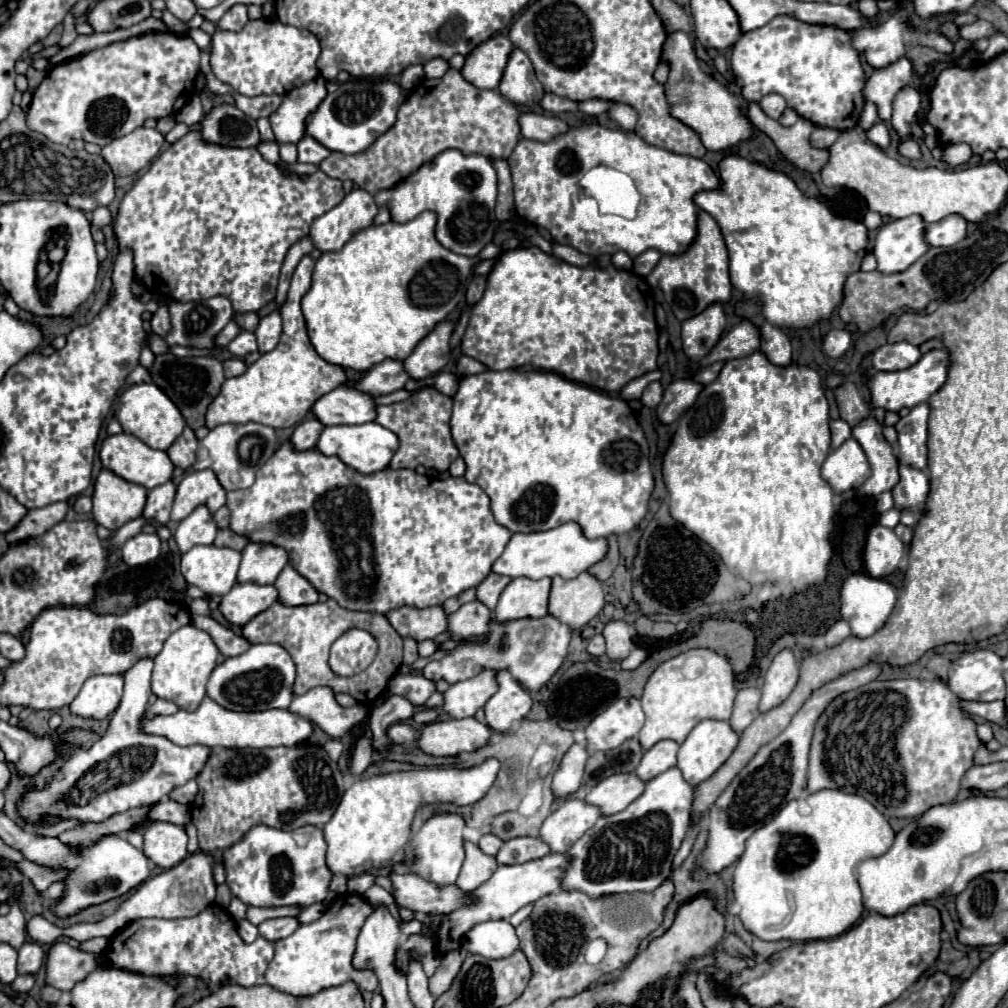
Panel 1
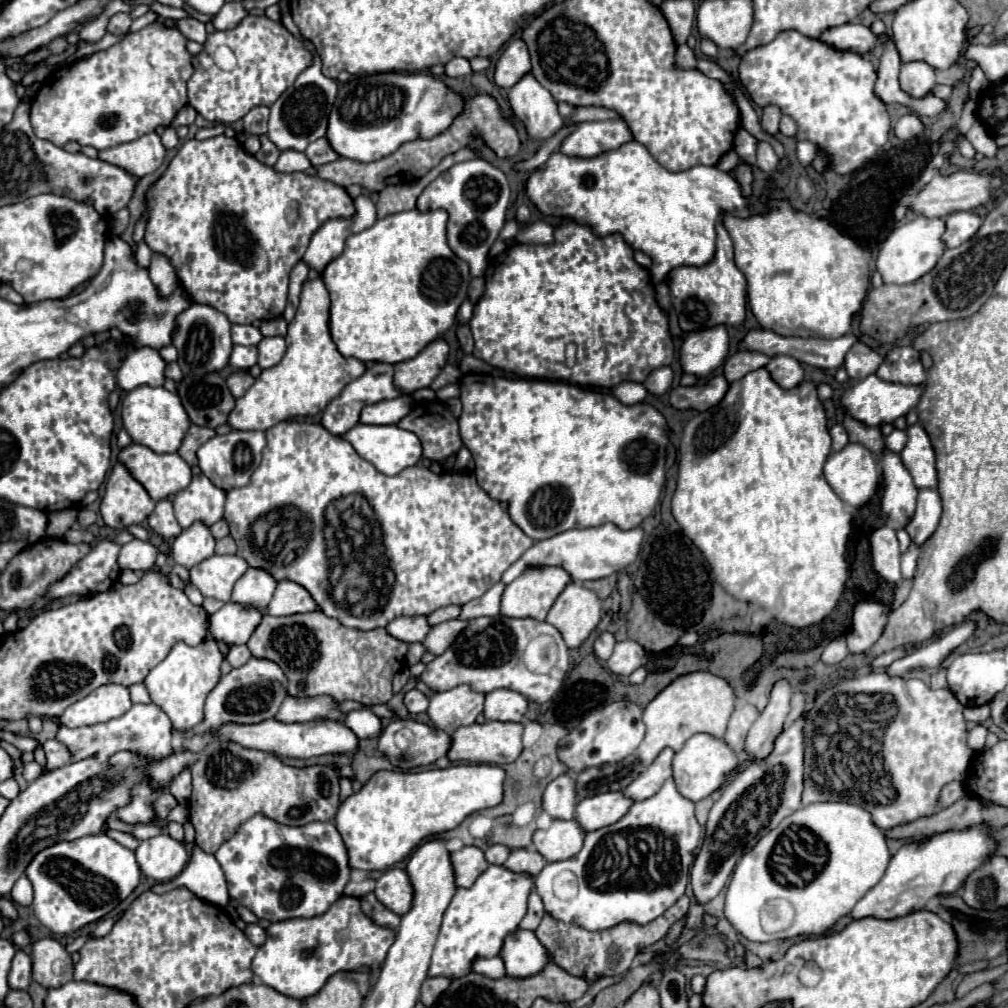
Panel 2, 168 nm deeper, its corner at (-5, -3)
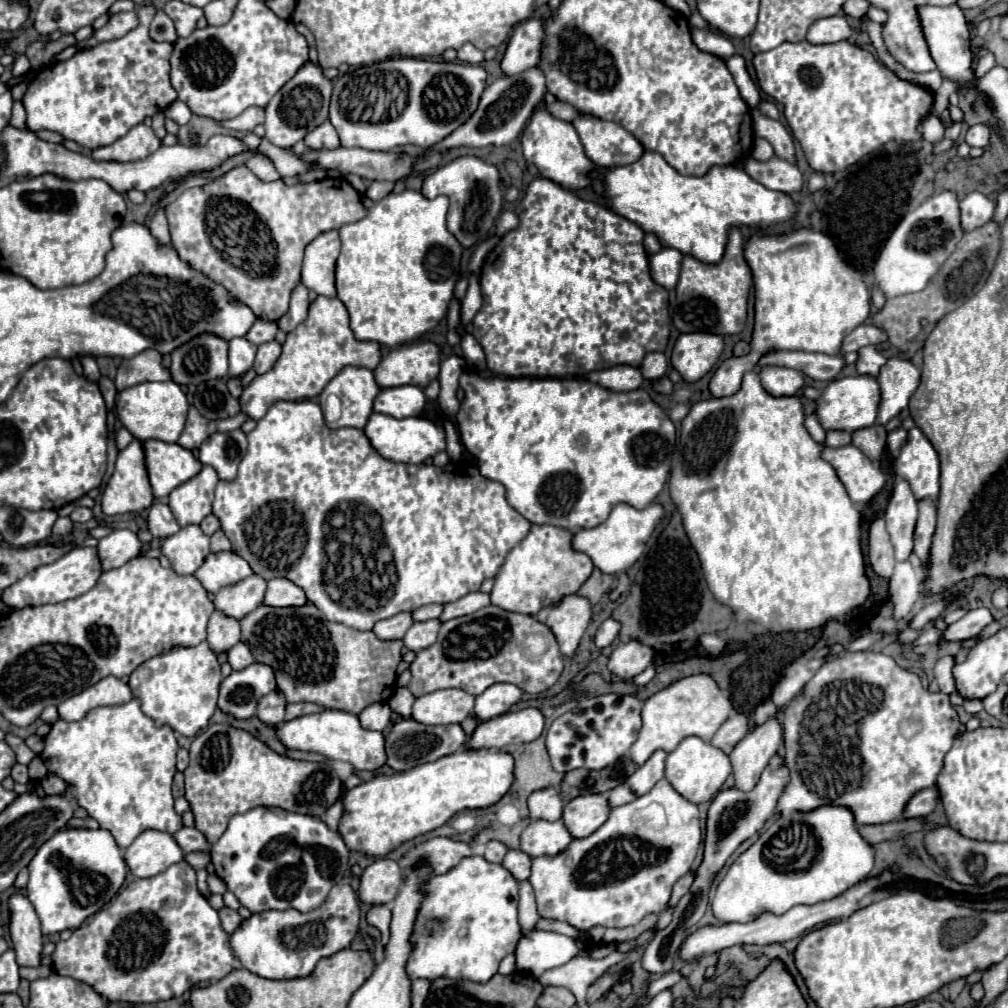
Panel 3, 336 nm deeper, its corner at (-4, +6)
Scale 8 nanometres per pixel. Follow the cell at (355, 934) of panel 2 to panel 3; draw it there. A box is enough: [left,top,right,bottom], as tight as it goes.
[229,883,359,979]

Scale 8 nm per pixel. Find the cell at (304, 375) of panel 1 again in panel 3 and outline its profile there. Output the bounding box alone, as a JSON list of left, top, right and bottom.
[241,297,381,421]

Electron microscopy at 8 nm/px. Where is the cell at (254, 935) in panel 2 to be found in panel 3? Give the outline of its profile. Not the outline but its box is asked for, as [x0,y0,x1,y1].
[217,907,243,933]

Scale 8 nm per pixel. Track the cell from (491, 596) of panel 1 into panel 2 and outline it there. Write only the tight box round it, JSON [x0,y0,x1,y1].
[458,582,506,620]

